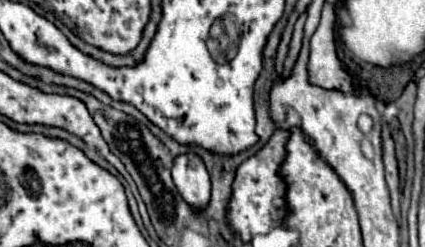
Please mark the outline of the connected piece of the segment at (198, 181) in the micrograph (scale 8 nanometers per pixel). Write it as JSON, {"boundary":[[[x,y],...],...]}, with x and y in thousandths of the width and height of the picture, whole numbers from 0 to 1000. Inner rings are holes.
{"boundary":[[[445,615],[445,623],[412,632],[402,704],[421,785],[435,802],[445,834],[454,842],[487,834],[496,785],[492,696],[464,623]]]}

